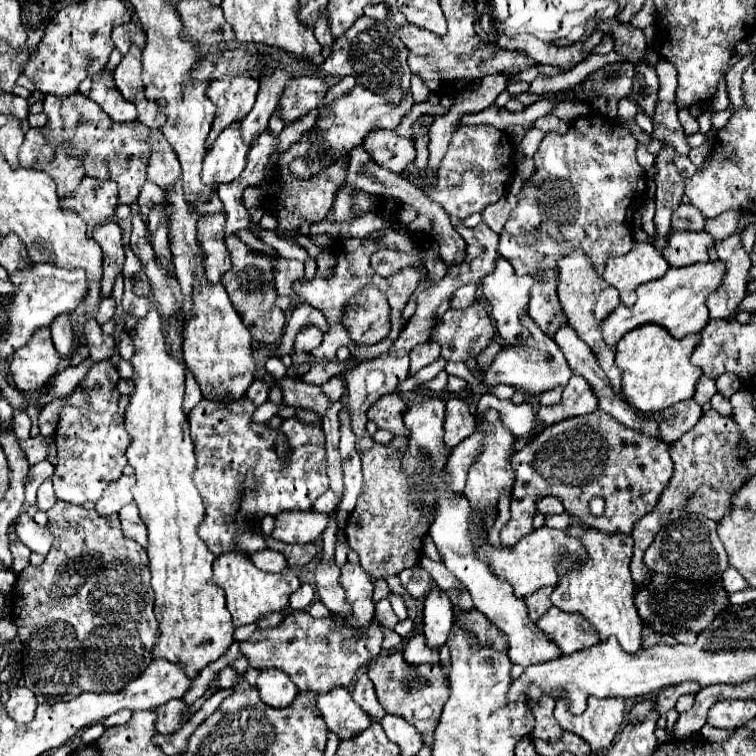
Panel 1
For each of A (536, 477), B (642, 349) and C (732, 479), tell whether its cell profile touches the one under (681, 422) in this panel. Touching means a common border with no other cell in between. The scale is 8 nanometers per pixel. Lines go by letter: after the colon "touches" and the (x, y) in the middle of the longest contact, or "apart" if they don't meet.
A: touches (662, 441)
B: touches (669, 406)
C: touches (687, 430)

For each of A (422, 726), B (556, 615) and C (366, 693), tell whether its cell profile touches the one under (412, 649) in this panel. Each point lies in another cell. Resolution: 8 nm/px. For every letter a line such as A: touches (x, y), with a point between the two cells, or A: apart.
A: touches (415, 664)
B: apart
C: apart

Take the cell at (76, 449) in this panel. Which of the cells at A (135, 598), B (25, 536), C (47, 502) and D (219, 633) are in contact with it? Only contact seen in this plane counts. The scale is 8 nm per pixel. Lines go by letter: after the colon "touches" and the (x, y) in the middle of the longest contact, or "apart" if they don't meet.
A: touches (70, 502)
B: apart
C: touches (53, 489)
D: touches (130, 439)

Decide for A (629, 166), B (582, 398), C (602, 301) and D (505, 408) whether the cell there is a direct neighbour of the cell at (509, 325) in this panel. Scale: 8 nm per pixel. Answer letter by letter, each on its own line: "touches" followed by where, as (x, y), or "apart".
A: touches (520, 275)
B: apart
C: apart
D: apart

